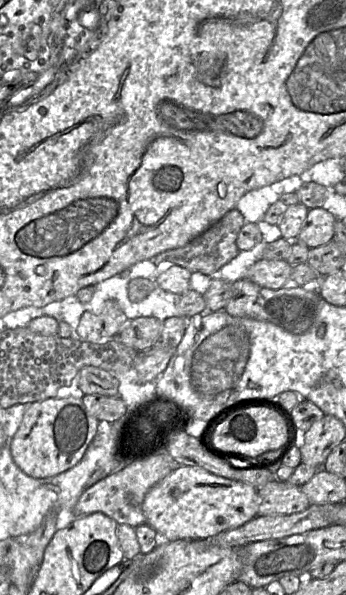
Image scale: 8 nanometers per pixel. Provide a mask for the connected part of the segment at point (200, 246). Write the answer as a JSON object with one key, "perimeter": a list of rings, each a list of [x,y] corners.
{"perimeter":[[[234,208],[228,211],[219,221],[186,245],[164,251],[150,260],[156,266],[161,263],[173,263],[188,269],[192,273],[200,272],[210,276],[225,264],[229,263],[240,252],[236,240],[245,223],[246,220],[242,213],[238,209]]]}

